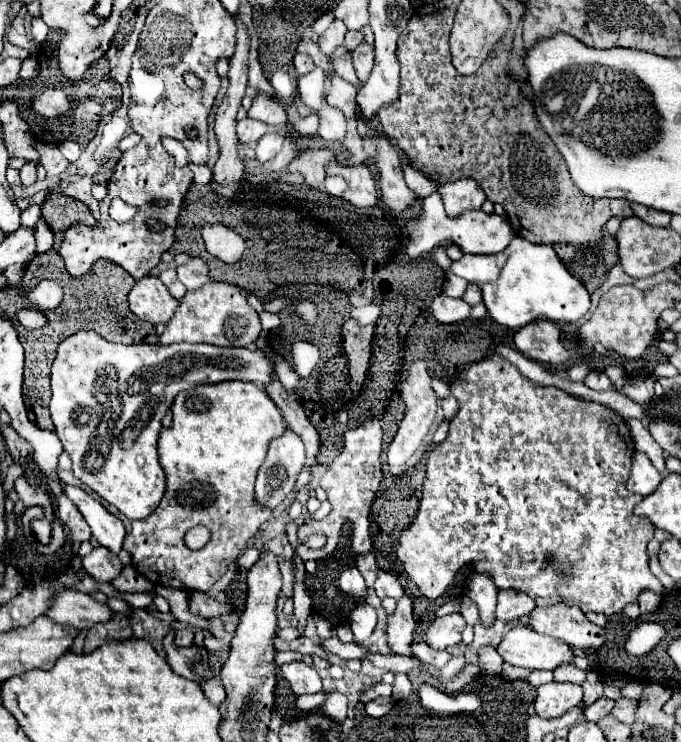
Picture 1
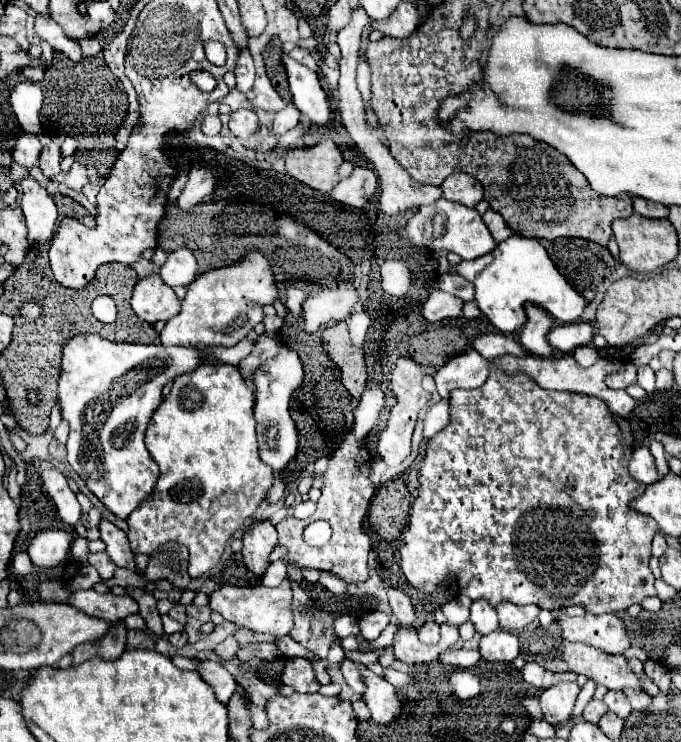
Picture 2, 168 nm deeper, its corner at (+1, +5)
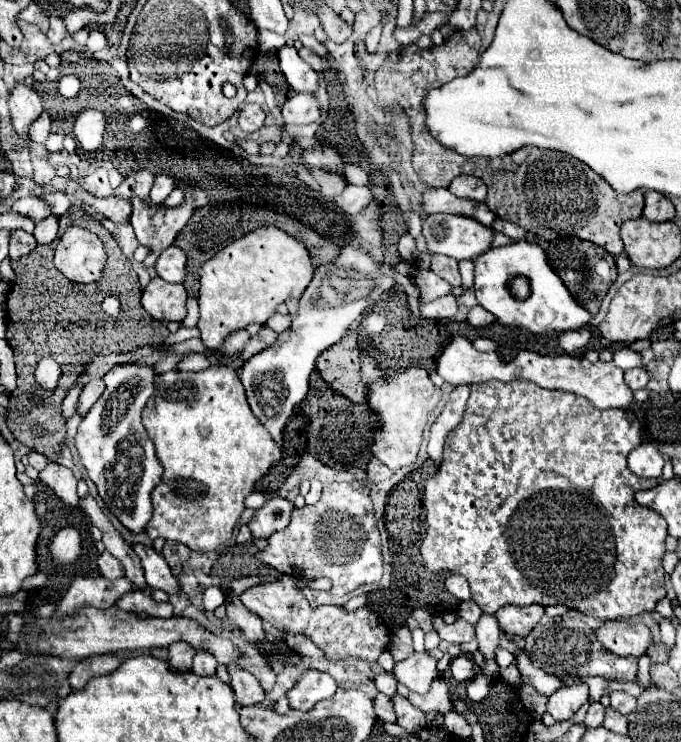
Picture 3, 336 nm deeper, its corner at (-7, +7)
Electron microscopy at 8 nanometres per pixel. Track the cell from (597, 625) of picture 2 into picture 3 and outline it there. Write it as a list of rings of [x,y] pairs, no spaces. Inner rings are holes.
[[[606,621],[596,627],[598,641],[616,655],[632,655],[642,657],[654,643],[652,631],[644,623],[628,623],[628,621]]]

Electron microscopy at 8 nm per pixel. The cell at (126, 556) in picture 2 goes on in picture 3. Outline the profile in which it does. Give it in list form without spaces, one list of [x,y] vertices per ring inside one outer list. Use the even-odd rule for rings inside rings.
[[[134,545],[136,555],[142,561],[144,573],[146,573],[146,583],[150,589],[160,589],[168,595],[178,595],[180,593],[180,583],[172,575],[168,563],[160,553],[156,553],[152,547],[146,545]]]

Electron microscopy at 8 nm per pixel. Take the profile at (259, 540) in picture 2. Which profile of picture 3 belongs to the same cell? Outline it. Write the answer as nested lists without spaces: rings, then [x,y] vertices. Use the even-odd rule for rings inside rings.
[[[270,497],[248,521],[254,537],[270,537],[272,531],[280,531],[290,523],[294,503],[284,497]]]

